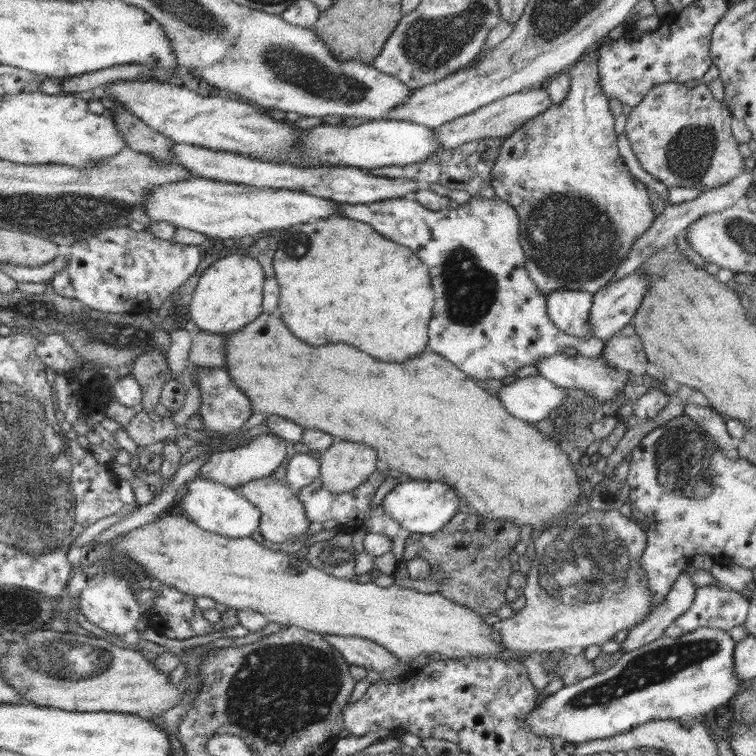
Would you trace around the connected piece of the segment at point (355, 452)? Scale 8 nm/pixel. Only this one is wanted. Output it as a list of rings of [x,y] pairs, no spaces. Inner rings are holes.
[[[338,440],[320,460],[320,478],[334,493],[355,490],[376,473],[381,461],[371,446]]]

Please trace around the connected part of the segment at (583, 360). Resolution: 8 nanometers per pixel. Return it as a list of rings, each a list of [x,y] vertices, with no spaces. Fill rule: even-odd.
[[[555,354],[549,358],[543,358],[541,362],[535,365],[538,373],[547,381],[558,385],[561,388],[569,388],[571,390],[581,390],[588,396],[595,398],[597,401],[604,403],[613,400],[613,398],[621,392],[625,386],[626,370],[611,367],[605,363],[603,357],[581,357],[576,354],[574,356],[566,356],[565,354]]]

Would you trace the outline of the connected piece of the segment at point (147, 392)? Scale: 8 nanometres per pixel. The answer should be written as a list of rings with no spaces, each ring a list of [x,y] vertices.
[[[161,350],[147,352],[133,361],[132,377],[141,382],[144,398],[141,407],[154,417],[153,410],[159,404],[163,386],[173,379],[173,372],[167,364],[167,358]]]

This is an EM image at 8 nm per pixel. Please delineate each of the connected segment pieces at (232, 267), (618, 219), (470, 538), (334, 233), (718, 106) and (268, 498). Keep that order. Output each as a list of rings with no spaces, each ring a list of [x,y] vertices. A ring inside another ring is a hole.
[[[235,254],[214,262],[203,273],[194,292],[191,315],[197,331],[225,335],[243,330],[264,313],[265,271],[260,262],[251,256]]]
[[[597,45],[594,50],[587,50],[583,57],[577,61],[573,70],[569,71],[568,93],[559,104],[552,104],[547,112],[535,116],[525,125],[521,125],[513,134],[510,134],[503,141],[499,158],[493,167],[493,188],[496,190],[496,196],[506,200],[515,208],[520,215],[520,236],[521,244],[526,252],[526,266],[529,276],[537,286],[548,295],[552,290],[571,289],[574,291],[585,291],[593,294],[600,288],[603,288],[612,278],[619,262],[623,260],[625,253],[633,244],[636,237],[641,236],[647,228],[650,227],[652,220],[655,219],[654,212],[650,207],[649,195],[644,184],[629,174],[621,155],[616,147],[616,134],[613,132],[614,117],[609,113],[607,107],[608,98],[602,93],[598,85],[598,72],[596,69]]]
[[[473,510],[457,513],[439,532],[409,534],[403,558],[393,574],[395,584],[414,587],[427,594],[440,593],[483,616],[493,614],[507,605],[505,591],[510,587],[510,576],[517,571],[512,550],[520,540],[519,534],[521,527],[511,521],[490,521]],[[417,556],[426,559],[431,566],[427,577],[413,578],[413,574],[409,574],[409,560]]]
[[[343,216],[319,219],[307,224],[292,226],[283,231],[282,236],[276,240],[276,245],[273,268],[275,268],[275,276],[279,280],[279,286],[281,286],[279,299],[281,316],[285,318],[285,324],[289,326],[289,330],[293,330],[293,334],[297,334],[297,338],[301,338],[301,340],[305,340],[313,346],[345,342],[345,344],[351,344],[351,346],[365,350],[367,354],[373,354],[375,358],[381,358],[383,362],[405,362],[405,360],[427,351],[425,348],[429,346],[429,322],[433,318],[435,291],[431,290],[429,268],[413,254],[409,247],[393,242],[393,239],[385,238],[369,223]]]
[[[664,82],[653,86],[647,94],[630,108],[624,124],[625,138],[638,165],[655,180],[665,186],[681,188],[715,188],[729,182],[743,171],[743,157],[738,151],[738,142],[731,136],[731,114],[721,102],[713,99],[703,82],[695,87],[686,87],[677,82]]]
[[[269,475],[268,477],[246,482],[244,485],[239,485],[237,492],[244,495],[255,506],[258,506],[262,512],[260,533],[268,542],[279,542],[284,546],[292,542],[297,536],[307,534],[311,521],[308,519],[308,511],[305,508],[304,502],[296,495],[292,486],[283,481],[279,481]]]

